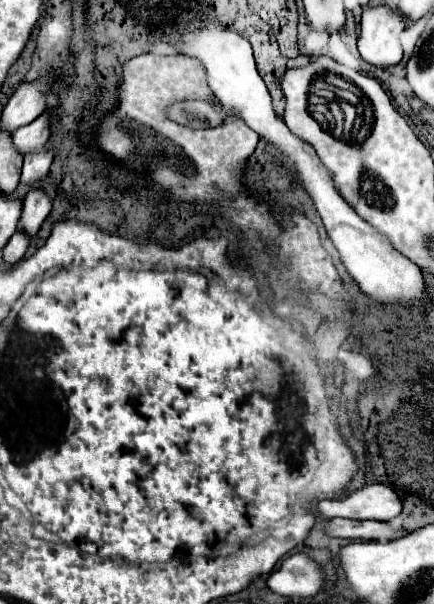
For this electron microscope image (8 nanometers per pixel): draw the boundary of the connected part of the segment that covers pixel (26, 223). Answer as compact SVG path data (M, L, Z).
M32 188L26 198L24 198L24 208L22 208L22 218L20 224L22 228L34 236L40 230L40 224L52 210L52 198L42 190L42 188Z

